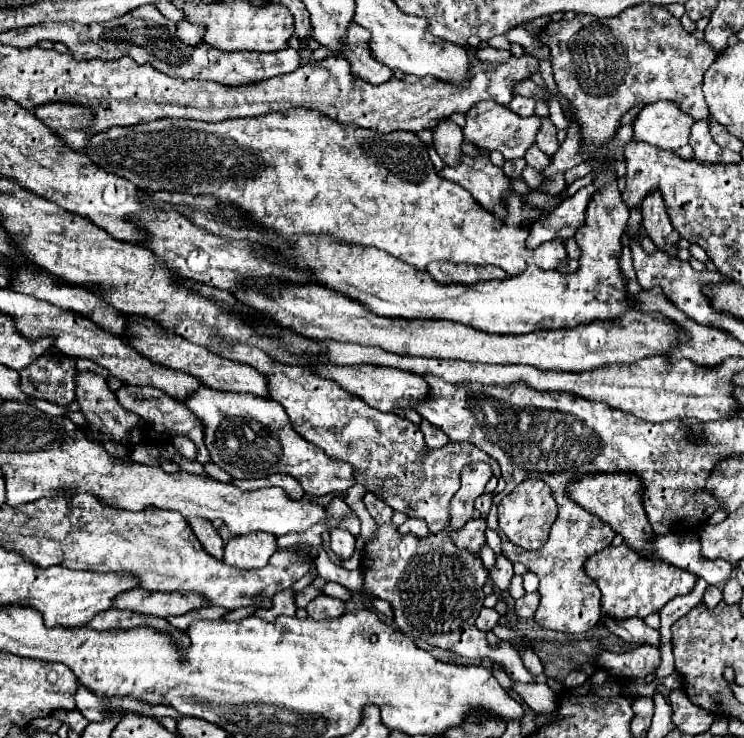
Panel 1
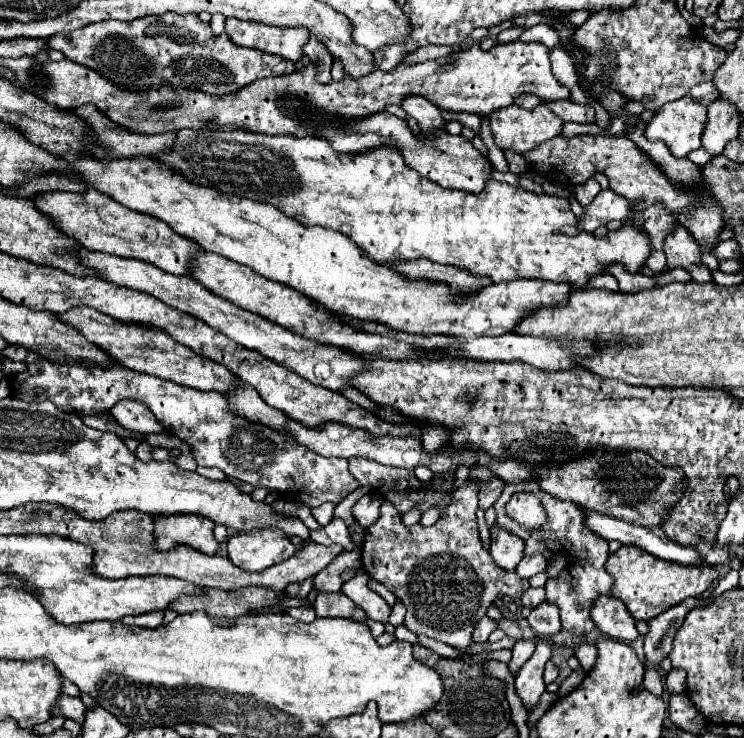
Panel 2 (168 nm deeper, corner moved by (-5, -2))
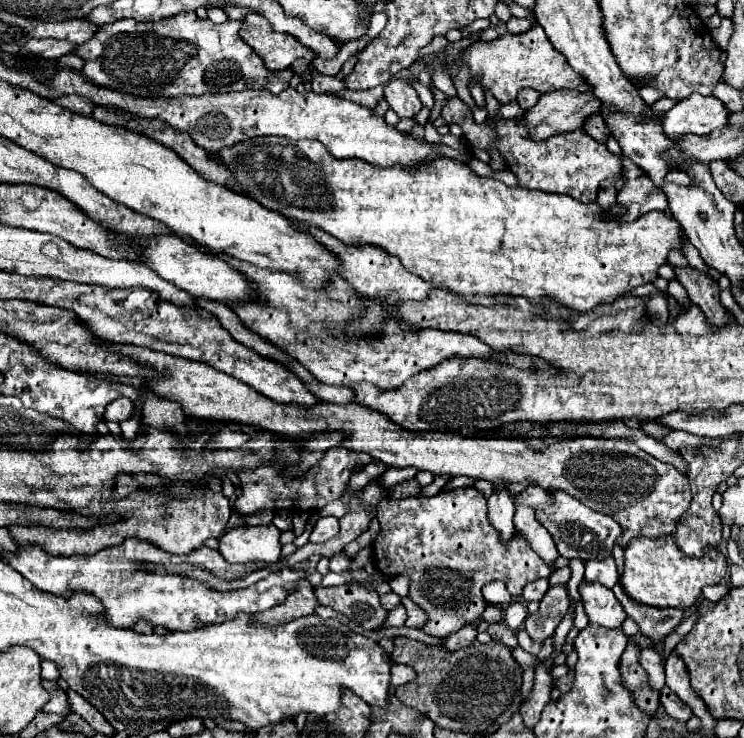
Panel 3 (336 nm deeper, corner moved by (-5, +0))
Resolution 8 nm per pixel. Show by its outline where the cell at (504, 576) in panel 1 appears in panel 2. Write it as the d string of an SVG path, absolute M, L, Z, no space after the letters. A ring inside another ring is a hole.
M492 527L492 547L490 547L490 555L494 557L496 565L504 571L514 571L516 565L522 559L522 551L524 551L524 541L518 539L516 535L500 529L500 527Z

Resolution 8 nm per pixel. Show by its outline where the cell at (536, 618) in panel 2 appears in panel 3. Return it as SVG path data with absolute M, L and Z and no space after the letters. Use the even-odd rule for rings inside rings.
M552 585L544 599L540 601L540 609L534 615L528 615L524 625L532 639L546 641L556 625L562 621L562 617L568 611L568 593L564 585Z

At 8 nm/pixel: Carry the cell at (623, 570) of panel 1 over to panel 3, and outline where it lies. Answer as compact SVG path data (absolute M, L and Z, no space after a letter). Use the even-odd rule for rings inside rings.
M672 535L658 539L636 537L628 543L624 555L626 563L620 583L634 601L650 607L688 609L698 603L704 585L718 585L728 573L726 557L716 547L706 547L702 557L688 557L676 547Z

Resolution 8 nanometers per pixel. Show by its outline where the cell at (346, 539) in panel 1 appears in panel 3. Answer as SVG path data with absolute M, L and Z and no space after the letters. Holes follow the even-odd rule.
M322 517L314 525L314 529L310 533L310 541L312 543L328 541L328 539L332 539L338 533L338 529L340 529L340 525L338 525L338 519L336 517Z

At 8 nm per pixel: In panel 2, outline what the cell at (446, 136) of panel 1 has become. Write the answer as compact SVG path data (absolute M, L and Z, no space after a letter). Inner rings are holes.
M418 95L406 97L406 101L402 103L402 109L418 121L418 127L426 137L434 137L432 131L444 129L446 125L446 119L442 117L442 109L438 109L434 103L426 101L424 97L418 97Z

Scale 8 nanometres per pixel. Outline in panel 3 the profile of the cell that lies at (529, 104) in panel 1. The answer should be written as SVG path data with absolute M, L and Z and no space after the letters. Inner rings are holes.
M522 89L520 93L518 93L518 103L520 103L520 107L522 109L530 109L530 107L534 107L534 101L538 101L538 91L534 91L534 89Z

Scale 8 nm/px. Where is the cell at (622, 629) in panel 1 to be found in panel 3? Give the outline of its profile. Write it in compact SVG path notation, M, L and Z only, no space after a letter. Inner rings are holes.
M582 581L578 585L578 593L580 593L580 601L584 605L584 611L590 623L596 623L608 629L616 629L626 619L626 611L614 597L612 589L602 587L600 583Z

